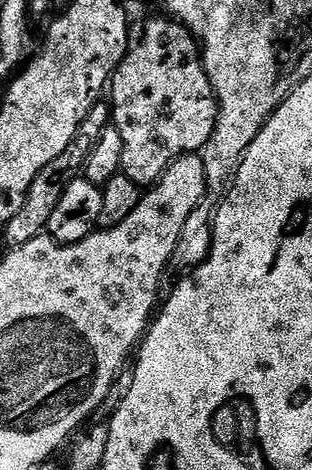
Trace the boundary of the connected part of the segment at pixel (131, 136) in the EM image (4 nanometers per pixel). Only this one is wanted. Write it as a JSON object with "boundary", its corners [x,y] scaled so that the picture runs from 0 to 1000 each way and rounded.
{"boundary":[[[554,38],[529,40],[494,43],[458,64],[455,79],[446,85],[439,79],[436,91],[404,113],[401,123],[385,132],[385,140],[369,149],[346,181],[346,219],[359,232],[359,270],[385,277],[385,294],[397,294],[397,336],[391,338],[388,372],[410,377],[426,391],[439,391],[446,402],[455,404],[478,402],[484,396],[503,391],[519,381],[522,370],[545,360],[545,351],[580,332],[615,332],[644,326],[699,270],[699,209],[686,202],[686,187],[673,179],[673,168],[657,145],[647,140],[641,96],[622,83],[622,74],[587,51],[574,51]]]}

